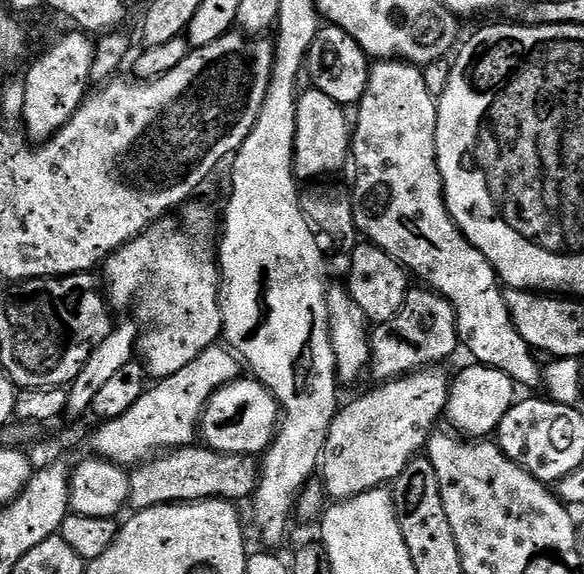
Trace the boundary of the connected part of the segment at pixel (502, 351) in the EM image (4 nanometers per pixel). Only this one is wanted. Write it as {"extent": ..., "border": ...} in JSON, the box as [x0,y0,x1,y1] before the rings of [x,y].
{"extent":[352,58,544,388],"border":[[[397,58],[375,63],[370,69],[368,90],[358,101],[356,111],[358,124],[356,120],[352,128],[352,164],[358,167],[358,177],[352,187],[352,199],[354,221],[359,233],[398,261],[407,273],[415,277],[418,275],[422,279],[419,281],[445,297],[458,315],[458,335],[464,341],[464,348],[474,355],[471,357],[477,363],[508,374],[514,379],[515,385],[522,387],[523,384],[526,388],[541,385],[544,380],[543,365],[538,365],[530,349],[531,341],[510,317],[498,271],[490,265],[480,249],[470,245],[446,209],[446,191],[442,189],[442,175],[436,154],[438,105],[435,96],[428,90],[423,69]]]}

